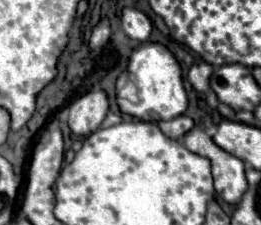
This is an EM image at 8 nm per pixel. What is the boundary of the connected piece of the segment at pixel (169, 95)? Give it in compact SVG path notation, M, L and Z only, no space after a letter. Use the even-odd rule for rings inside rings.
M145 41L131 53L127 69L117 79L117 104L123 113L153 123L157 119L175 119L185 113L187 93L183 87L183 69L165 45ZM127 83L133 83L135 87Z

